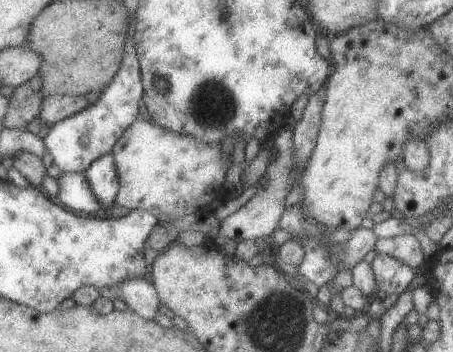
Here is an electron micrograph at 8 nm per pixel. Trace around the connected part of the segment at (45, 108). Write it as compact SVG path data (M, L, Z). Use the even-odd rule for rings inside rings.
M48 95L41 100L38 116L27 122L24 128L41 137L59 120L78 112L91 103L83 95Z

